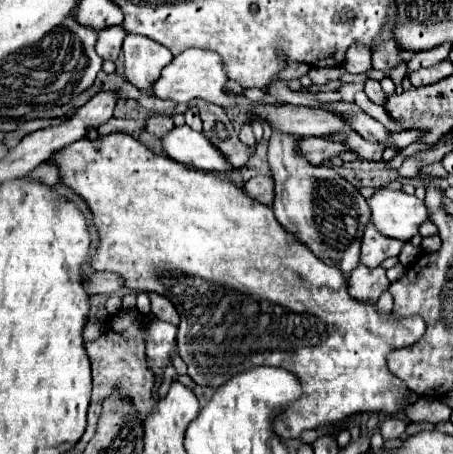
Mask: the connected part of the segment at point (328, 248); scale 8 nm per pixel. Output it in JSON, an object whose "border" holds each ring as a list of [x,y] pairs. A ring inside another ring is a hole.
{"border":[[[280,131],[272,133],[268,145],[268,161],[276,181],[276,199],[272,211],[278,223],[302,245],[306,245],[318,259],[338,267],[348,279],[360,263],[360,243],[368,217],[368,203],[346,179],[332,167],[314,167],[296,153],[298,141]]]}

